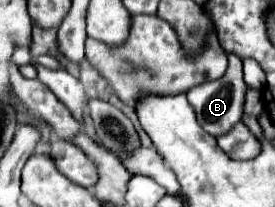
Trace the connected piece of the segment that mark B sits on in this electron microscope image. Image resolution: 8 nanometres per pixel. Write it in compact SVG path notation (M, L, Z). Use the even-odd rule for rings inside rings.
M229 53L229 69L227 73L217 79L217 81L209 81L209 83L203 83L199 87L193 87L189 93L187 93L187 99L191 103L191 107L195 109L197 113L197 121L199 125L213 137L219 137L219 135L225 135L227 131L231 131L231 127L235 123L241 121L241 115L243 115L243 103L245 103L245 81L243 81L243 69L241 69L241 59L237 55L231 55Z

